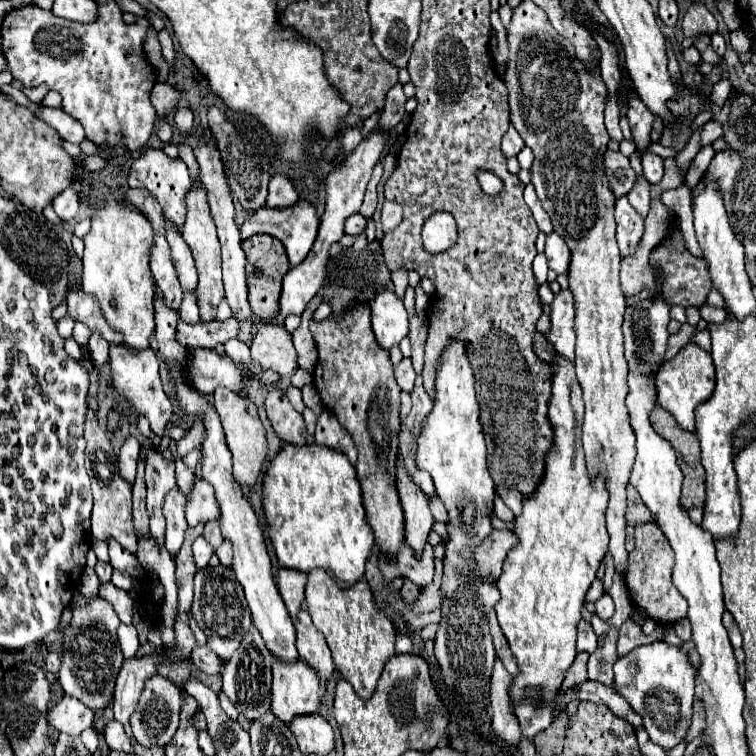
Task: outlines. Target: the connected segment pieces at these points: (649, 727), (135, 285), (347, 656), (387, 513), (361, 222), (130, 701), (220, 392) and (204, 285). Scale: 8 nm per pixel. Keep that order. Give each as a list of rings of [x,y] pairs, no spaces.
[[[659,640],[631,650],[617,660],[613,670],[617,692],[637,714],[643,716],[643,724],[651,740],[663,750],[671,750],[675,744],[679,744],[689,730],[691,706],[695,700],[695,668],[689,664],[687,654],[677,646],[669,646]]]
[[[107,198],[105,204],[95,210],[91,232],[83,240],[83,292],[97,298],[109,326],[123,336],[123,346],[137,352],[149,348],[149,338],[155,332],[155,280],[149,268],[149,246],[153,240],[151,224],[135,208]]]
[[[311,570],[305,588],[305,604],[315,626],[327,638],[335,668],[347,682],[353,684],[357,696],[367,700],[377,686],[385,662],[395,654],[397,634],[385,612],[377,608],[367,580],[359,580],[351,588],[339,588],[337,582],[323,570]]]
[[[357,306],[349,312],[349,316],[343,316],[339,320],[325,318],[321,322],[311,322],[309,330],[317,344],[317,364],[313,372],[313,384],[317,394],[321,396],[323,404],[327,408],[333,408],[333,414],[343,424],[343,428],[351,434],[359,458],[355,464],[361,492],[363,492],[363,508],[367,514],[367,522],[375,532],[375,542],[379,546],[379,552],[387,560],[395,560],[399,548],[405,544],[405,514],[401,508],[401,500],[397,496],[395,488],[395,470],[397,470],[397,454],[399,454],[399,430],[401,430],[401,418],[399,418],[399,396],[401,388],[395,382],[393,376],[393,364],[389,362],[389,352],[383,350],[373,336],[371,330],[371,310],[367,306]]]
[[[353,214],[353,216],[349,216],[347,220],[345,220],[345,232],[347,234],[351,234],[351,236],[357,236],[357,234],[361,234],[363,232],[363,228],[365,228],[365,216],[363,214]]]
[[[149,654],[143,658],[129,658],[123,662],[113,694],[113,712],[117,722],[129,724],[131,714],[137,710],[137,702],[143,692],[145,680],[157,674],[157,666],[162,658],[159,654]]]
[[[217,388],[213,392],[213,404],[219,412],[223,430],[225,430],[225,438],[227,438],[227,446],[233,454],[233,476],[239,484],[247,484],[253,486],[259,470],[263,468],[263,460],[267,456],[267,440],[265,440],[265,430],[261,426],[259,414],[257,414],[257,406],[255,402],[251,402],[249,398],[241,398],[239,394],[227,390],[227,388]]]
[[[193,182],[189,192],[185,194],[185,204],[187,204],[187,220],[181,228],[183,230],[181,234],[193,252],[195,266],[199,272],[199,292],[197,292],[199,294],[199,312],[201,312],[201,320],[213,320],[217,314],[217,304],[221,302],[225,290],[223,290],[223,278],[221,278],[221,246],[219,246],[219,238],[217,238],[217,228],[215,228],[215,222],[211,216],[205,186],[201,182]]]

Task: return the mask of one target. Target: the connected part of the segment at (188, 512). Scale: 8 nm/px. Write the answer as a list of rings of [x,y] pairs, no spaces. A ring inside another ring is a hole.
[[[195,478],[191,490],[185,494],[185,518],[191,528],[207,522],[217,520],[219,510],[213,496],[213,486],[203,478]]]

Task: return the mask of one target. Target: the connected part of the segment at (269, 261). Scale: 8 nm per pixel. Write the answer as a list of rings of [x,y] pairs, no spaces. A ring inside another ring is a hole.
[[[255,234],[247,240],[243,240],[241,248],[245,250],[249,258],[249,268],[247,268],[247,286],[249,286],[249,302],[251,310],[257,318],[261,320],[271,320],[277,316],[277,304],[279,304],[279,292],[281,292],[281,280],[289,270],[289,260],[285,254],[283,244],[269,236],[269,234]]]

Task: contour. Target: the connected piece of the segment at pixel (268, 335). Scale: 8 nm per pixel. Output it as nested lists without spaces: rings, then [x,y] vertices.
[[[263,324],[253,342],[251,356],[267,370],[275,370],[281,376],[289,376],[295,370],[295,348],[291,334],[279,324]]]

